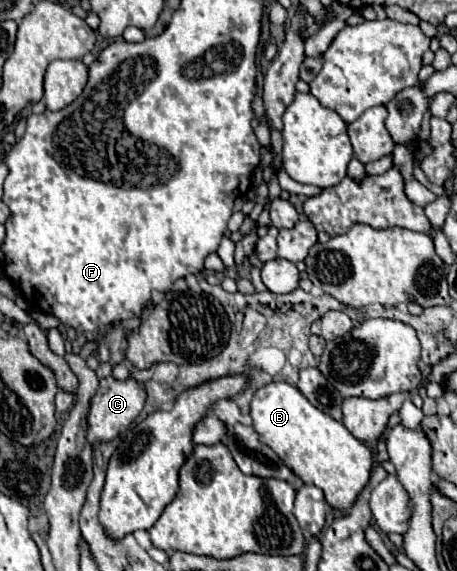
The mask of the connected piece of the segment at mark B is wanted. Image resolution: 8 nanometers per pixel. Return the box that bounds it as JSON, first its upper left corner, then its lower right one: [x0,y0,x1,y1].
[250,382,372,510]

